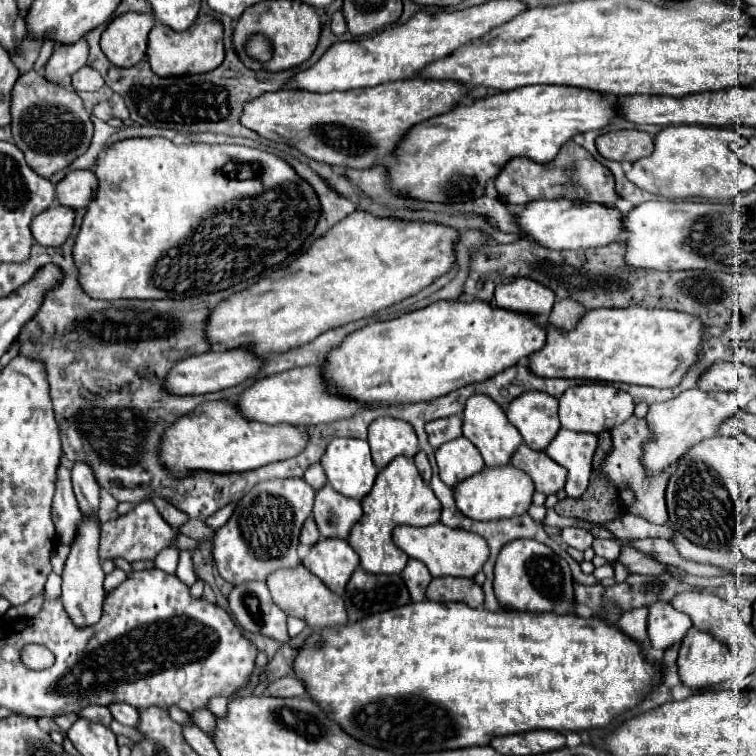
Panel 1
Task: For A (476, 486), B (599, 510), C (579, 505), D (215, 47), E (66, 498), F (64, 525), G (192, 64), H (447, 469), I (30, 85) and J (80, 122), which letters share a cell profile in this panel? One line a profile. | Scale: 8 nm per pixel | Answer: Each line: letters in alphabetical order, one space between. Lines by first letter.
A
B C
D G
E F
H
I J

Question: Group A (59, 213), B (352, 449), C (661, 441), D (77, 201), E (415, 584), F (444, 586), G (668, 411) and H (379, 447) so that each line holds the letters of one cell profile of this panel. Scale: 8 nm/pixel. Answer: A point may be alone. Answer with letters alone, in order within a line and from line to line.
A
B
C G
D
E
F
H

